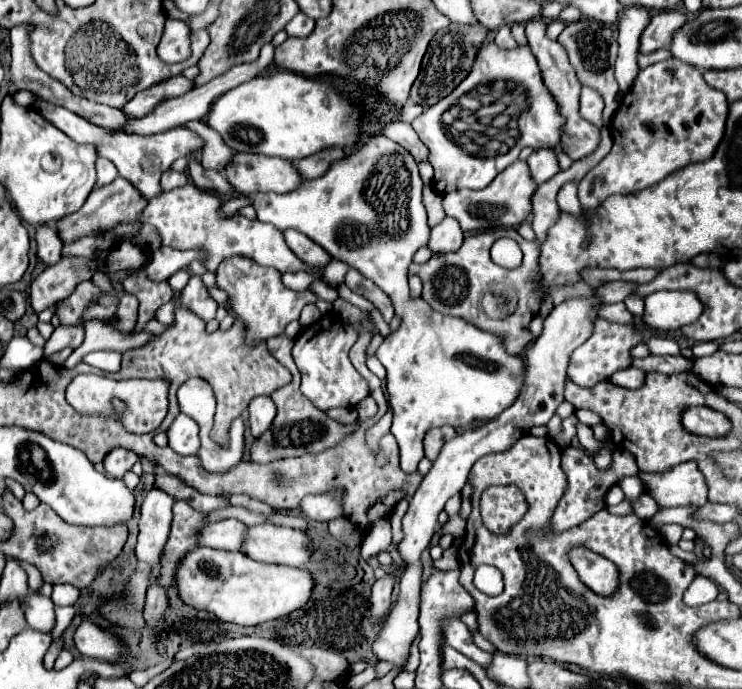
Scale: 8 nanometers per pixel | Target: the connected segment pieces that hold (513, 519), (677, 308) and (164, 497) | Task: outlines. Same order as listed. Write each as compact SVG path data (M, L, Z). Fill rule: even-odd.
M516 485L488 487L480 499L482 523L494 535L508 535L510 529L526 515L528 503Z
M656 291L644 303L644 321L654 329L666 331L694 323L704 311L704 303L692 291Z
M160 489L148 491L142 503L136 559L150 563L154 571L158 569L158 557L170 531L172 503L174 499L168 493L162 493Z

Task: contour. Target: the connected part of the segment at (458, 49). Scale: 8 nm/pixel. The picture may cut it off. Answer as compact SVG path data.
M450 23L446 29L440 29L430 45L428 51L422 59L422 69L418 79L412 85L410 91L410 101L422 107L430 107L434 103L438 103L440 99L444 99L446 95L450 95L458 83L462 83L462 79L470 73L470 67L474 63L476 57L476 49L478 45L482 45L482 41L488 37L488 29L484 25L458 25L458 23Z

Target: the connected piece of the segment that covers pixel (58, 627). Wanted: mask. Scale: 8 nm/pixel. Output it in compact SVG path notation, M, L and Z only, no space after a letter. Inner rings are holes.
M73 606L55 607L55 625L52 630L52 639L56 641L56 638L62 635L62 631L70 625L72 617L75 617L76 611Z

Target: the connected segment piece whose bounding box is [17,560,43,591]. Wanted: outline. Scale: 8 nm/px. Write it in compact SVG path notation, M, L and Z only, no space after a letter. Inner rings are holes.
M17 560L17 561L18 563L20 563L20 567L24 567L27 573L27 577L28 577L27 581L30 590L38 591L43 584L43 579L40 572L36 569L36 567L30 565L30 563L22 563L21 560Z

